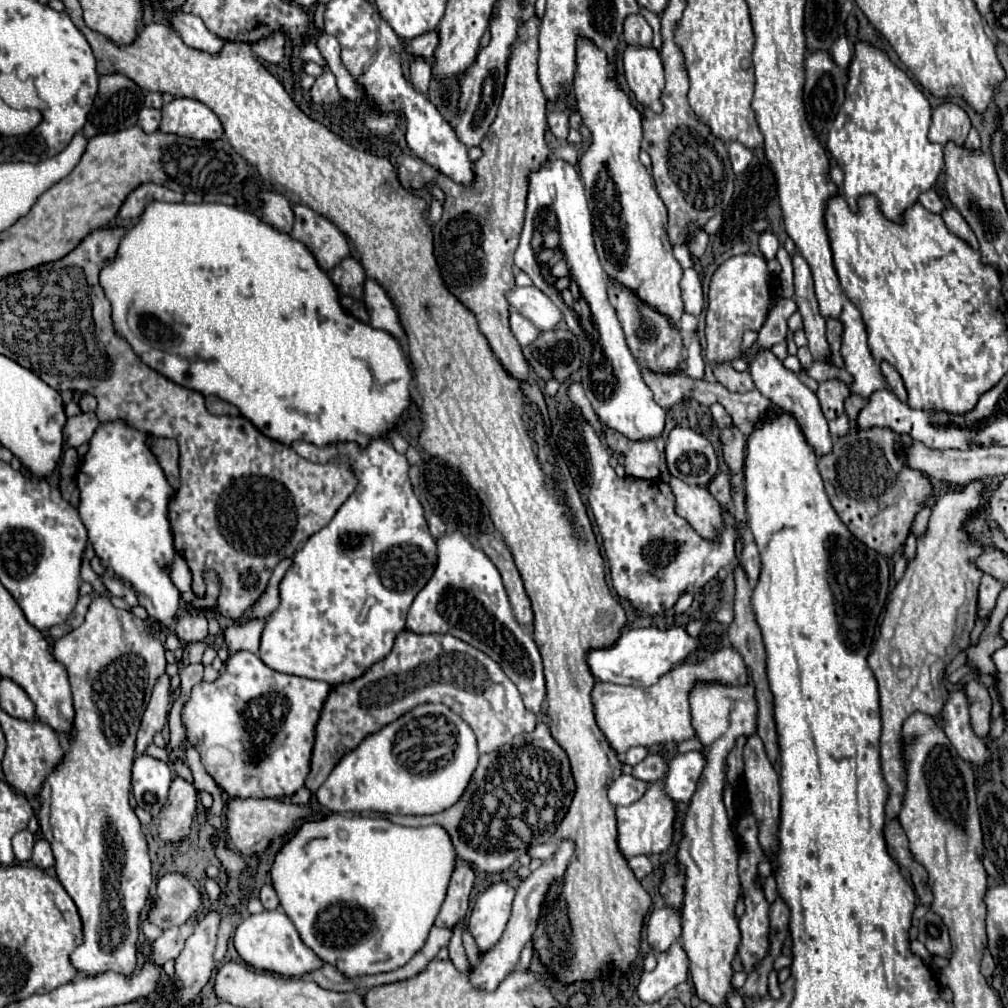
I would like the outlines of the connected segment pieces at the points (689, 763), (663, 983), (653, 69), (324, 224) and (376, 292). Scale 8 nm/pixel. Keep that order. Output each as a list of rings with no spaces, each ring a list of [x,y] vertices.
[[[699,751],[679,753],[669,761],[669,771],[665,779],[665,791],[679,803],[691,801],[697,789],[699,775],[705,767],[705,757]]]
[[[673,943],[667,951],[657,953],[657,967],[651,973],[643,973],[637,985],[637,995],[641,1001],[651,1003],[661,999],[667,991],[675,989],[687,979],[689,959],[681,943]]]
[[[627,45],[623,53],[625,77],[629,89],[641,105],[661,111],[661,91],[665,85],[661,55],[653,45]]]
[[[297,203],[293,205],[293,213],[295,225],[289,235],[309,247],[321,269],[329,271],[349,255],[347,237],[321,213]]]
[[[373,279],[365,281],[365,305],[371,315],[371,325],[383,331],[391,331],[403,347],[407,347],[407,335],[399,321],[399,313],[387,295],[387,291]]]

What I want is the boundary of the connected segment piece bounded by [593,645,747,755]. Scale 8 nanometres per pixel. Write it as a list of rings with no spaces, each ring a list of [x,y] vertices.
[[[725,645],[715,651],[711,657],[699,663],[681,663],[673,667],[659,683],[651,687],[623,687],[615,683],[597,683],[593,689],[593,703],[595,703],[595,717],[605,733],[611,747],[623,755],[629,747],[635,745],[665,745],[665,743],[681,743],[687,739],[697,737],[691,725],[691,711],[689,711],[689,695],[697,683],[721,683],[739,687],[747,683],[747,669],[741,655],[731,647]]]

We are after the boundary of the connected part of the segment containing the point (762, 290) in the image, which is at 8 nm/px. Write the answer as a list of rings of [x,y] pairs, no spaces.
[[[753,253],[737,255],[717,267],[709,283],[709,307],[705,317],[705,337],[707,337],[705,357],[709,359],[711,365],[723,359],[741,357],[739,345],[743,333],[747,329],[755,329],[755,331],[761,329],[761,325],[765,323],[769,297],[771,297],[769,271],[767,271],[767,261],[763,257],[757,257]]]

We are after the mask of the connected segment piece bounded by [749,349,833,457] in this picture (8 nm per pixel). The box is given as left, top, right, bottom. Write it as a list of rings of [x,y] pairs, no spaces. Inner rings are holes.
[[[759,349],[757,355],[753,355],[753,359],[751,359],[751,363],[749,363],[749,373],[751,373],[751,377],[753,377],[755,387],[761,391],[763,397],[771,399],[775,405],[783,407],[785,411],[793,411],[795,419],[797,419],[799,425],[803,427],[803,433],[805,433],[807,441],[815,447],[817,457],[819,457],[819,455],[825,455],[827,451],[831,451],[831,443],[833,443],[833,441],[831,441],[831,437],[829,437],[827,419],[825,419],[823,413],[821,413],[821,405],[819,405],[817,395],[815,395],[809,387],[805,387],[805,385],[797,379],[797,375],[795,375],[793,371],[785,369],[783,361],[779,361],[779,359],[771,353],[771,349]]]

